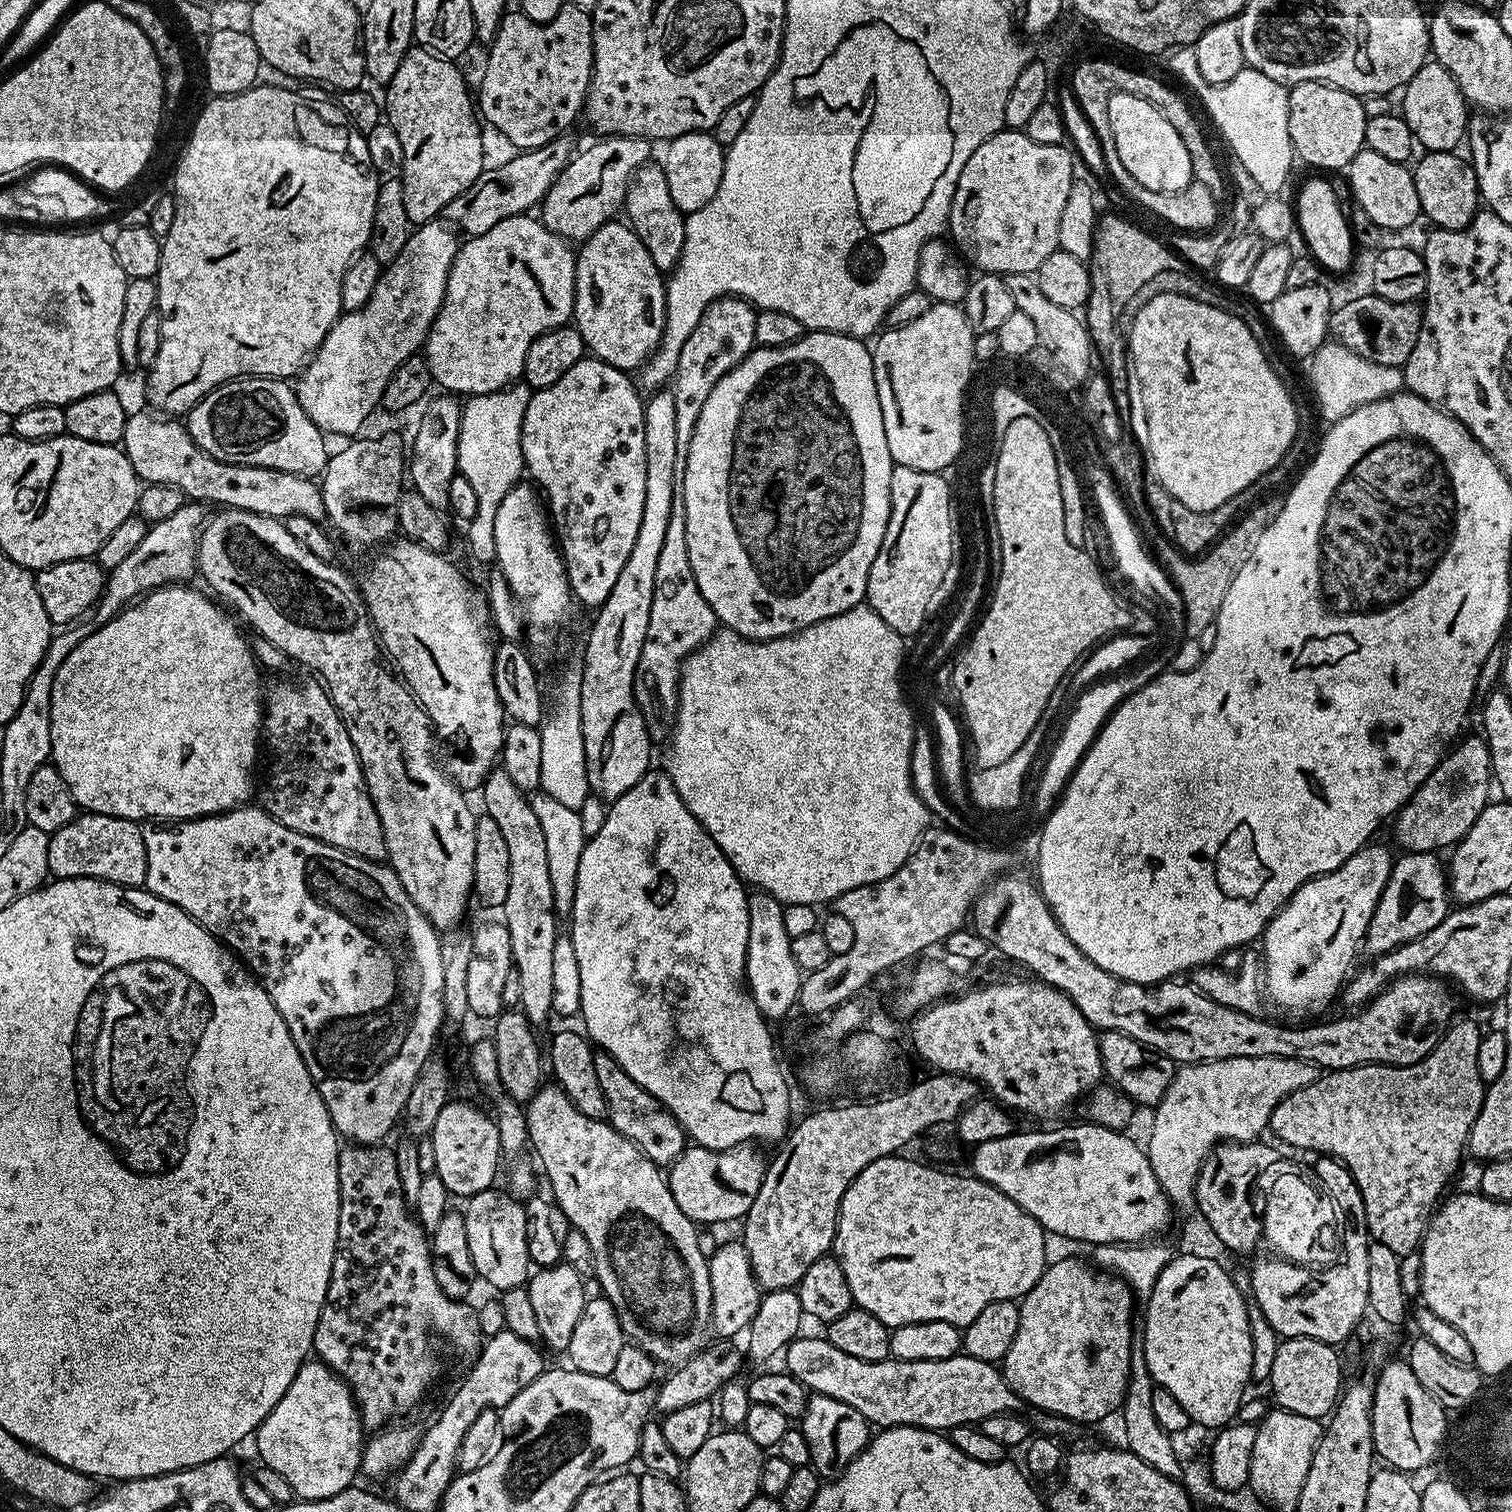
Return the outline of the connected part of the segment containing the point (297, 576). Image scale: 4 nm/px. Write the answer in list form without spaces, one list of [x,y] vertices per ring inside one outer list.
[[[226,508],[217,511],[217,516],[207,521],[203,525],[200,534],[200,543],[196,545],[196,566],[199,575],[204,575],[204,580],[213,588],[221,601],[229,600],[238,611],[244,615],[243,623],[253,628],[255,635],[270,641],[274,647],[278,647],[285,657],[297,660],[304,668],[309,668],[311,675],[319,679],[320,683],[328,690],[328,697],[334,702],[336,709],[344,720],[346,730],[356,747],[356,753],[360,759],[360,765],[364,771],[364,780],[368,783],[368,793],[372,795],[372,803],[376,806],[376,813],[380,819],[380,825],[384,831],[384,841],[386,842],[387,863],[390,865],[396,877],[402,882],[406,894],[426,914],[426,918],[435,927],[436,931],[443,934],[461,927],[460,919],[464,916],[464,911],[468,908],[468,899],[473,899],[474,893],[472,883],[474,882],[474,826],[476,816],[470,805],[464,801],[465,793],[457,788],[455,783],[446,775],[445,769],[436,765],[436,760],[432,757],[432,740],[434,741],[434,725],[412,692],[395,675],[384,669],[384,664],[380,661],[382,648],[378,643],[377,631],[373,627],[372,619],[368,617],[368,609],[364,607],[364,598],[360,595],[354,580],[351,580],[342,569],[336,568],[335,563],[327,564],[322,562],[322,558],[314,558],[306,546],[299,544],[286,530],[283,519],[274,516],[259,516],[253,512],[243,512],[237,508]]]

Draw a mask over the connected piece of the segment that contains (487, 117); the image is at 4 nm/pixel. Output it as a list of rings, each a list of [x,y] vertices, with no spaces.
[[[569,3],[561,7],[554,22],[545,24],[530,22],[530,18],[518,10],[509,11],[500,19],[500,28],[487,52],[488,61],[484,64],[484,77],[480,80],[480,100],[478,96],[478,112],[487,127],[489,124],[497,128],[516,150],[540,148],[554,137],[569,131],[568,127],[575,122],[576,116],[578,120],[584,111],[584,99],[588,96],[592,81],[594,38],[589,9]]]

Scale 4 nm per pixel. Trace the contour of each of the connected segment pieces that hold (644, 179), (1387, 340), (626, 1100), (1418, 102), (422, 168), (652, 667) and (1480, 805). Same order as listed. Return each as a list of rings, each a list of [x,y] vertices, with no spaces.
[[[649,162],[636,171],[624,199],[623,211],[626,216],[628,212],[627,223],[635,228],[638,238],[642,238],[642,246],[650,250],[654,266],[658,266],[661,274],[671,273],[682,258],[686,242],[685,213],[674,206],[674,198],[670,198],[670,186],[666,186],[666,174],[659,163]]]
[[[1375,294],[1360,296],[1349,304],[1335,309],[1330,321],[1330,332],[1335,343],[1345,344],[1359,356],[1371,357],[1382,366],[1401,367],[1410,358],[1414,342],[1418,342],[1422,308],[1416,302],[1390,302]]]
[[[596,1052],[594,1070],[598,1073],[598,1086],[602,1086],[602,1094],[606,1098],[607,1121],[612,1128],[618,1130],[618,1134],[630,1138],[630,1142],[638,1145],[656,1164],[670,1166],[675,1162],[684,1153],[686,1137],[684,1127],[677,1122],[674,1114],[670,1114],[670,1110],[662,1102],[658,1102],[654,1094],[638,1086],[638,1082],[634,1082],[634,1078],[630,1078],[630,1074],[626,1074],[626,1070],[618,1066],[609,1052]]]
[[[1425,62],[1418,74],[1402,89],[1404,95],[1403,123],[1410,126],[1416,143],[1421,149],[1429,152],[1451,152],[1461,147],[1468,131],[1470,105],[1464,99],[1458,82],[1446,70],[1446,66],[1435,62]]]
[[[413,46],[405,52],[402,66],[398,66],[398,74],[394,74],[394,78],[386,85],[386,120],[392,123],[396,140],[400,143],[400,152],[404,155],[404,201],[406,214],[410,214],[410,222],[414,226],[435,221],[446,205],[454,202],[462,190],[469,188],[486,167],[484,140],[480,137],[482,124],[474,111],[473,97],[472,100],[468,97],[468,84],[456,67],[453,61],[445,60],[427,48]]]
[[[676,487],[674,490],[674,508],[670,510],[670,526],[666,529],[666,538],[662,541],[662,550],[658,553],[658,568],[654,573],[654,606],[650,606],[650,626],[648,627],[648,637],[642,646],[642,654],[638,658],[638,666],[636,667],[636,677],[634,678],[634,698],[638,710],[642,714],[642,718],[648,723],[649,729],[656,728],[671,729],[676,723],[676,707],[680,701],[680,669],[684,666],[684,661],[688,659],[691,652],[697,652],[699,648],[704,647],[708,640],[718,630],[718,621],[714,610],[706,602],[706,598],[702,598],[702,590],[698,590],[698,582],[694,578],[694,570],[690,566],[690,546],[686,546],[686,514],[684,513],[684,490],[683,487]]]
[[[1480,734],[1468,736],[1460,745],[1458,744],[1441,759],[1440,764],[1430,774],[1430,778],[1426,778],[1426,782],[1422,782],[1420,789],[1409,798],[1407,804],[1400,809],[1395,817],[1396,840],[1401,844],[1401,849],[1404,852],[1439,853],[1440,848],[1449,847],[1448,849],[1451,849],[1460,843],[1460,839],[1468,833],[1470,826],[1474,826],[1478,814],[1482,814],[1484,807],[1489,804],[1488,791],[1493,791],[1494,781],[1490,750],[1484,736]]]

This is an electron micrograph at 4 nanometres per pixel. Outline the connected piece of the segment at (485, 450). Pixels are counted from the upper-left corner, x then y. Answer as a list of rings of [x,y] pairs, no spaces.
[[[517,382],[501,392],[467,397],[463,405],[462,426],[458,434],[458,472],[474,486],[478,497],[478,514],[467,525],[468,540],[476,556],[493,555],[494,514],[502,506],[502,498],[521,483],[525,475],[522,454],[522,418],[526,418],[526,406],[533,389],[523,382]]]

